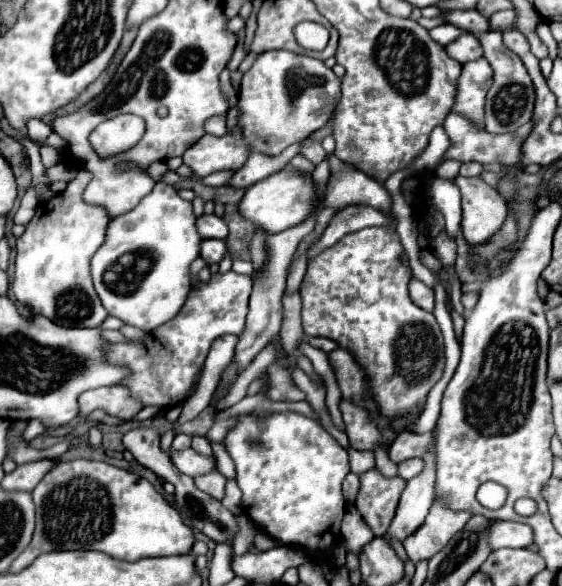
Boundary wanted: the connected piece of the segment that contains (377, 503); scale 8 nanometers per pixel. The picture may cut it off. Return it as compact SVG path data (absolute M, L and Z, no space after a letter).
M377 468L367 470L359 478L361 488L355 500L355 508L359 510L367 526L373 530L373 536L381 538L395 516L397 502L403 488L407 486L407 480L403 480L401 476L387 478L379 474Z

